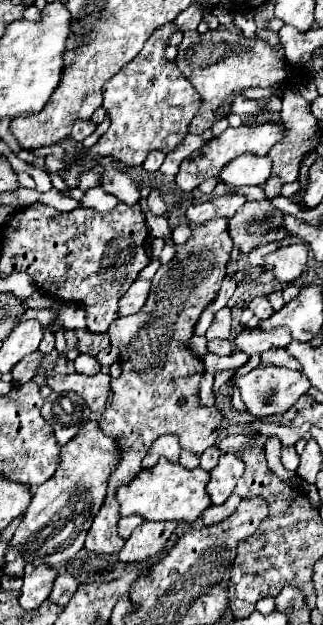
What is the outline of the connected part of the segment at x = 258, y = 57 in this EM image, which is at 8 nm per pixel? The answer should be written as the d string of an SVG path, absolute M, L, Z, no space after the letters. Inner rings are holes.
M191 31L183 35L183 41L177 45L177 59L175 59L179 71L191 81L191 85L195 87L195 91L201 95L201 107L199 113L193 117L193 121L189 123L189 133L193 135L201 135L205 129L211 129L213 125L213 117L217 115L215 111L219 109L219 105L229 97L229 95L237 95L241 89L245 87L269 87L275 83L283 83L287 77L287 71L283 69L283 59L277 59L275 51L261 39L253 37L247 39L243 35L235 35L229 31L207 31L207 33L199 33L199 31Z

